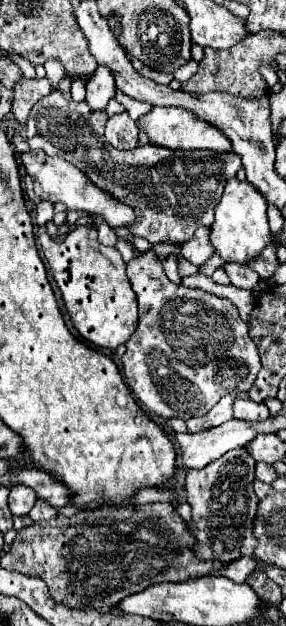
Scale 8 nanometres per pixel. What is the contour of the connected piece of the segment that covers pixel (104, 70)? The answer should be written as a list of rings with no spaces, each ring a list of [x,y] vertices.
[[[98,67],[94,71],[94,77],[86,83],[86,103],[90,109],[100,111],[106,107],[106,103],[114,97],[116,85],[112,71],[108,67]]]

